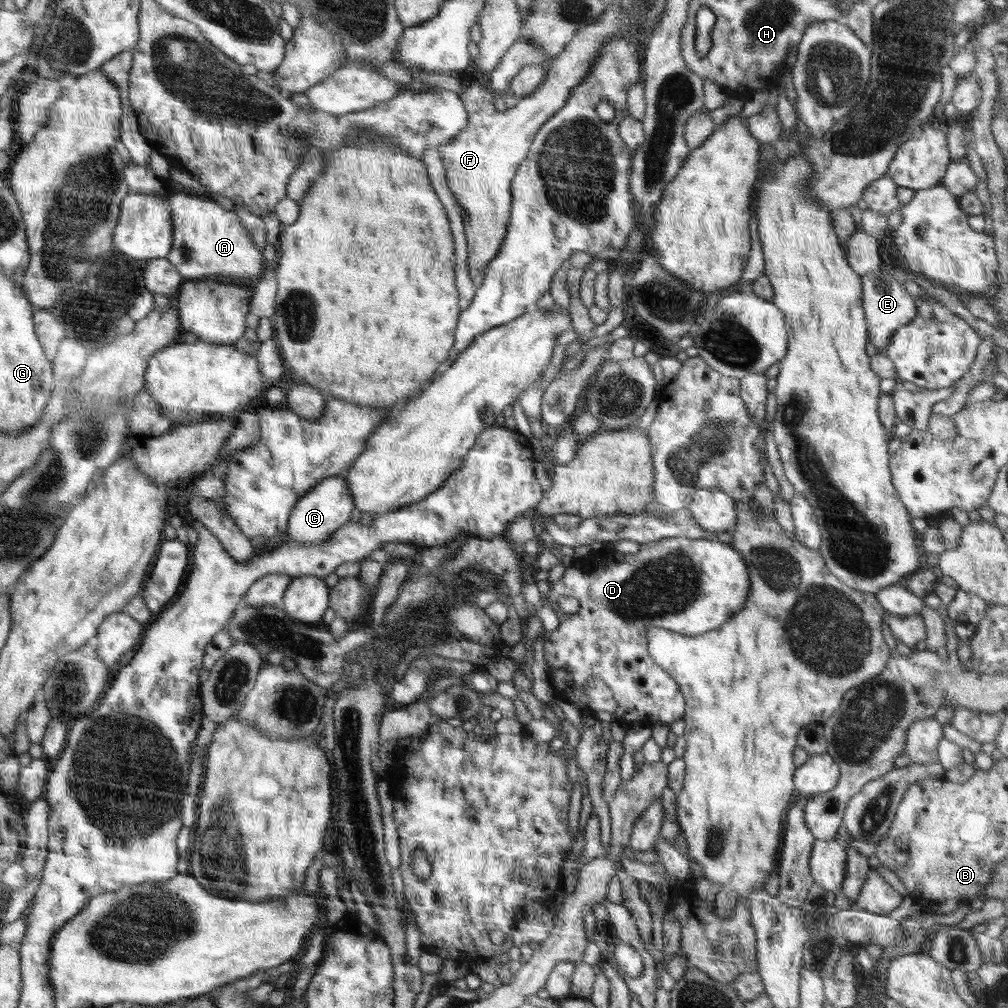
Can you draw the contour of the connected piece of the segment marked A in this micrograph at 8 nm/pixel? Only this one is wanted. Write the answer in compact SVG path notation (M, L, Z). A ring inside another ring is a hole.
M169 190L167 202L172 219L172 248L166 258L184 280L221 279L253 284L263 275L266 261L248 237L243 222L233 210L226 210L213 198L190 191Z

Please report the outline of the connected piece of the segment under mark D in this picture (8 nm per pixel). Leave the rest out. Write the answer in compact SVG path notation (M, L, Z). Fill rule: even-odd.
M670 537L661 538L656 542L641 543L638 552L627 555L614 555L611 553L611 547L603 548L600 551L590 551L587 555L589 560L589 570L566 567L565 574L557 582L551 583L549 592L549 604L552 607L552 613L559 618L559 625L553 632L544 630L544 652L545 661L548 665L549 680L556 698L571 702L582 713L594 715L599 711L609 712L614 720L621 722L625 726L637 725L642 728L653 727L654 725L669 725L671 722L682 718L685 714L685 698L683 697L681 688L678 683L660 666L656 664L647 651L647 630L649 627L664 627L672 632L679 632L686 636L698 636L705 632L720 628L729 618L732 618L746 604L746 599L750 590L750 576L746 570L746 564L740 552L738 552L731 544L724 544L718 540L708 540L707 538L689 539L686 537ZM562 596L570 596L576 598L580 603L578 612L567 614L558 606L558 600Z

